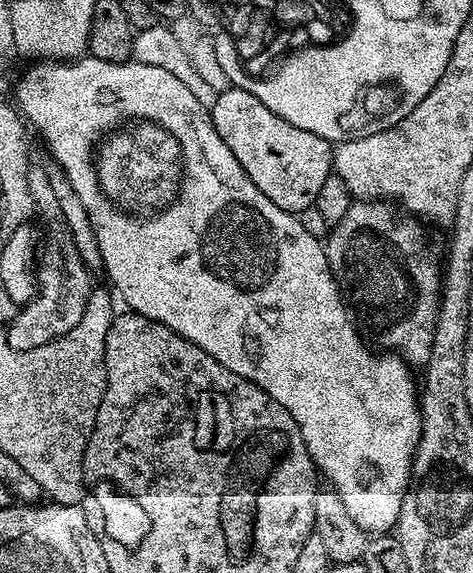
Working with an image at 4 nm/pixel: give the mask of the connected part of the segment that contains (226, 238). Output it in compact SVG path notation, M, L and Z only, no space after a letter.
M82 56L76 60L37 60L30 66L33 67L17 82L16 105L28 125L32 129L34 126L45 137L49 145L48 157L59 163L63 172L67 172L67 180L71 180L71 188L75 188L75 196L83 200L83 208L87 208L87 216L91 216L91 228L95 228L95 240L99 240L103 274L109 277L108 285L115 291L116 297L120 301L122 298L132 313L167 324L167 328L191 340L191 344L199 344L203 352L215 356L223 368L231 368L231 372L251 380L263 388L263 392L279 400L279 404L291 412L291 420L299 424L299 432L307 444L313 465L317 467L320 477L329 481L326 483L337 493L339 500L343 500L347 512L351 512L351 520L373 536L392 531L399 520L401 505L413 476L413 451L421 438L419 382L413 379L414 371L400 354L365 347L361 339L362 331L355 325L354 315L341 297L341 289L327 264L322 239L311 236L301 225L298 215L279 208L279 204L267 200L267 196L259 192L251 176L247 176L239 160L235 160L235 152L231 152L231 148L223 144L223 136L215 132L210 107L199 104L195 95L183 85L183 80L171 76L171 72L132 60L108 62L92 56Z

